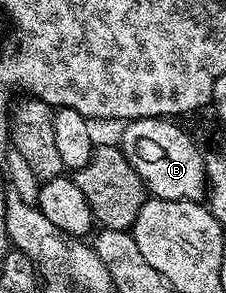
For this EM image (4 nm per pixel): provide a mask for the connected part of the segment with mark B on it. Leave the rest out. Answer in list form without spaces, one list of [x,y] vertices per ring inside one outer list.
[[[142,118],[129,120],[123,125],[124,133],[118,146],[124,151],[126,162],[134,166],[138,178],[142,178],[145,189],[157,200],[203,201],[208,187],[204,169],[205,153],[192,141],[188,132],[179,128],[172,118]]]

